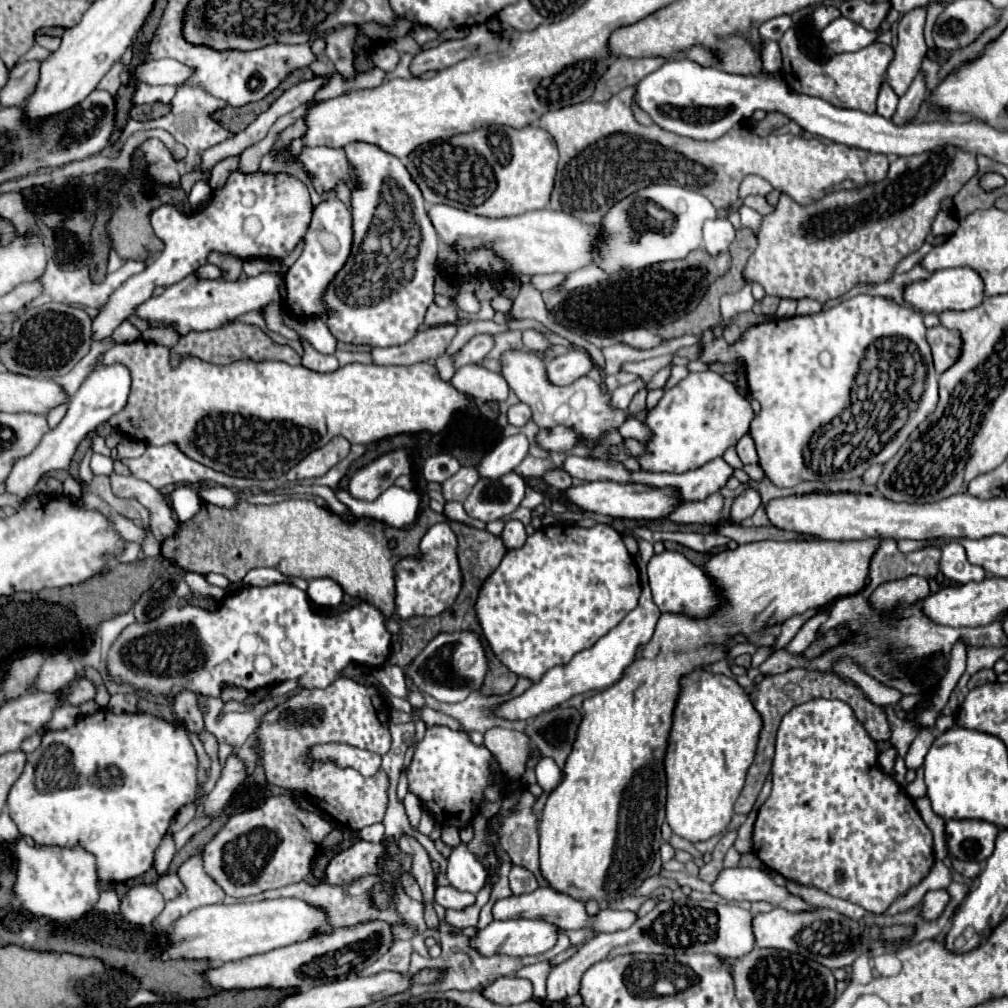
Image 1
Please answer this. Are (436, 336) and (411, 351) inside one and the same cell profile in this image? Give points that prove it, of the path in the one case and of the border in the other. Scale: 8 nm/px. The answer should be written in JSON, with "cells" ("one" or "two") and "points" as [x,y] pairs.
{"cells":"one","points":[[427,349]]}

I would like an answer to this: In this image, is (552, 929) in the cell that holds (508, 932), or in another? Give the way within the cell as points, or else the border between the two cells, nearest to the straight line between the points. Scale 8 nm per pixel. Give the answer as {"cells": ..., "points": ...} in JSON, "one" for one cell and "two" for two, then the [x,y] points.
{"cells":"one","points":[[524,929]]}

